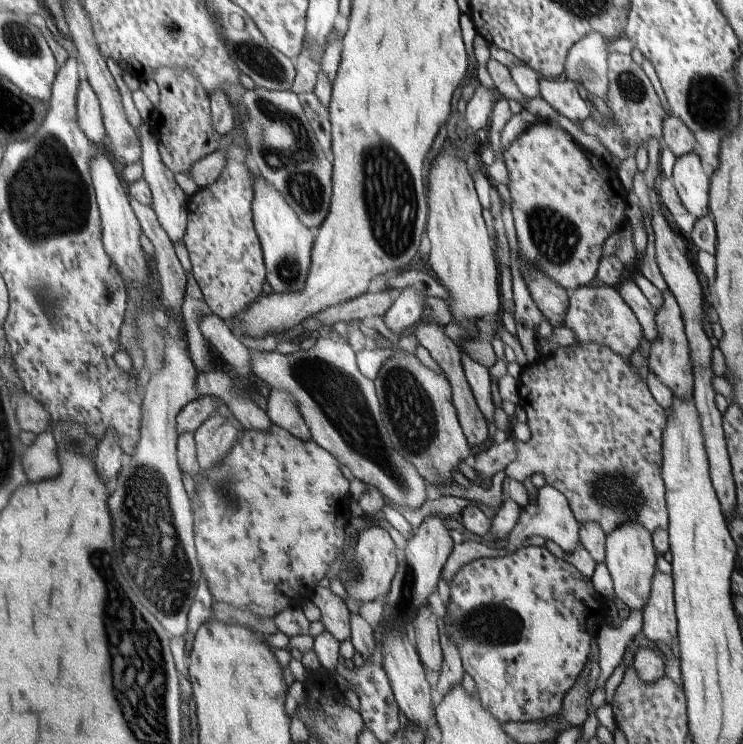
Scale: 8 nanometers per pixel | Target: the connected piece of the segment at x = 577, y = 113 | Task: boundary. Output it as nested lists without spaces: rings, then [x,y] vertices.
[[[537,76],[540,96],[562,116],[569,118],[581,128],[581,123],[590,118],[592,106],[574,81],[560,82],[555,78]]]

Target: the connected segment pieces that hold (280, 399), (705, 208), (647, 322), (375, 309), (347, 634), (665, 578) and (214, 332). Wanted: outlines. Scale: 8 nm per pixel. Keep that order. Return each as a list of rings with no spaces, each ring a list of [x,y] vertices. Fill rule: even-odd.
[[[272,389],[267,399],[267,415],[272,423],[307,441],[311,438],[308,425],[299,411],[296,397],[288,391]]]
[[[692,150],[676,159],[672,173],[672,183],[676,187],[680,200],[685,204],[687,212],[698,219],[710,214],[709,178],[702,169],[701,161],[700,156]]]
[[[626,275],[616,286],[618,294],[622,300],[632,309],[635,317],[643,328],[643,336],[646,340],[652,342],[657,339],[658,331],[656,328],[655,314],[656,310],[648,302],[648,299],[642,294],[638,285]]]
[[[388,291],[363,293],[357,299],[330,307],[326,311],[317,313],[314,317],[324,323],[339,320],[349,322],[353,319],[366,318],[367,316],[383,317],[395,301],[394,296],[396,296],[394,292]]]
[[[318,585],[312,602],[320,609],[326,631],[340,643],[351,638],[351,612],[344,599],[332,593],[329,588]]]
[[[656,571],[651,580],[651,593],[645,607],[643,608],[642,632],[647,639],[655,644],[665,642],[671,648],[671,642],[678,642],[677,638],[677,616],[675,613],[675,590],[671,574]]]
[[[210,312],[200,321],[199,327],[214,352],[221,355],[240,377],[245,379],[253,373],[248,347],[232,332],[225,319]]]

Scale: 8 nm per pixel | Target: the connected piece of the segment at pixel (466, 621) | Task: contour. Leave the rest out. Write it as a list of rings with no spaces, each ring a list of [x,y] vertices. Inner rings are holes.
[[[526,545],[517,549],[513,554],[502,554],[496,558],[472,561],[462,566],[454,575],[449,588],[451,601],[449,608],[446,609],[446,615],[440,620],[440,633],[446,629],[454,644],[457,644],[463,668],[476,683],[476,695],[480,698],[481,703],[502,723],[506,721],[537,721],[554,716],[561,709],[566,693],[587,670],[592,637],[588,632],[582,630],[578,618],[574,618],[574,614],[570,612],[570,608],[572,608],[570,602],[564,602],[564,600],[576,600],[574,586],[592,586],[592,579],[580,573],[571,563],[557,558],[544,545]]]

